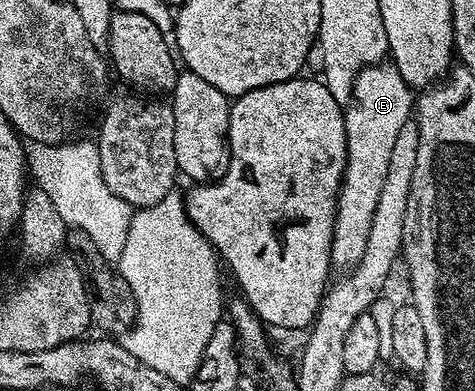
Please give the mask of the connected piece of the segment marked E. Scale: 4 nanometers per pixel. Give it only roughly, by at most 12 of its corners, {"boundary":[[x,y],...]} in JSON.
{"boundary":[[388,61],[344,107],[331,266],[353,269],[415,94]]}

